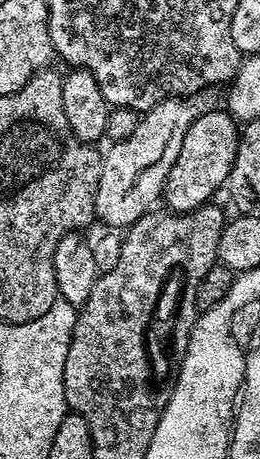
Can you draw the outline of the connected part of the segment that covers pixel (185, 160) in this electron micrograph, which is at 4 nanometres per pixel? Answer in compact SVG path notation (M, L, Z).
M203 112L190 126L190 130L186 130L186 138L182 138L182 150L178 150L178 158L174 166L170 166L168 180L164 183L163 203L168 203L165 205L174 212L192 212L209 203L213 199L212 195L229 183L240 134L238 121L231 112Z

